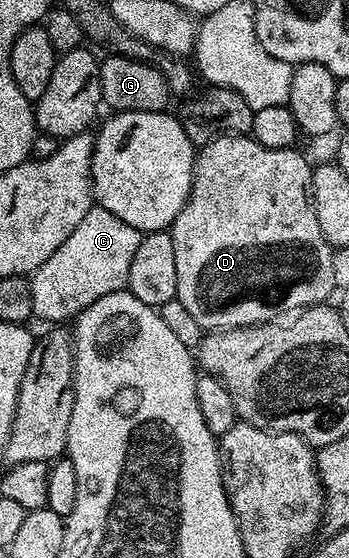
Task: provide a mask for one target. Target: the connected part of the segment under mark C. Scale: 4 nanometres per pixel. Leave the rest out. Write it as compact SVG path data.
M92 206L81 218L77 230L53 250L49 262L45 262L30 277L33 294L33 313L47 322L71 322L97 298L105 294L121 292L127 288L129 266L133 266L133 254L144 238L129 222L121 222L117 214Z

